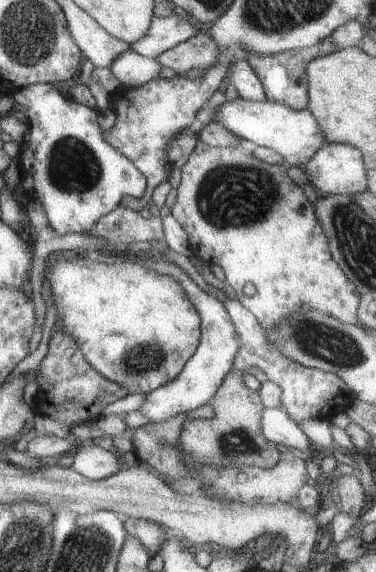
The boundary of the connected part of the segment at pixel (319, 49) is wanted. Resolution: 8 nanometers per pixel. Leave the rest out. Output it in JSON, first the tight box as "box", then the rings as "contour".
{"box":[245,40,337,111],"contour":[[[325,40],[318,42],[309,49],[290,50],[285,53],[277,53],[272,55],[245,55],[245,59],[250,62],[253,70],[259,75],[263,83],[266,98],[269,101],[283,103],[285,106],[292,107],[295,110],[302,111],[307,109],[308,103],[308,84],[306,75],[306,66],[308,62],[322,57],[326,54],[331,54],[337,51],[333,45],[333,40]]]}

